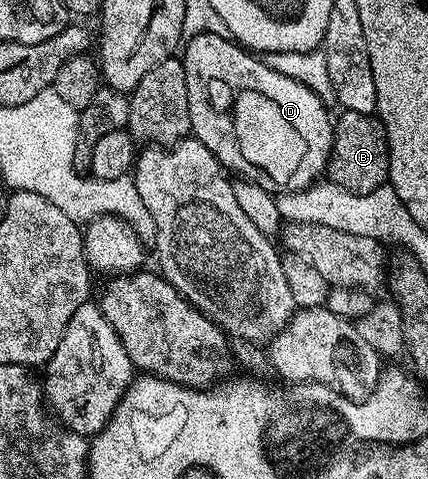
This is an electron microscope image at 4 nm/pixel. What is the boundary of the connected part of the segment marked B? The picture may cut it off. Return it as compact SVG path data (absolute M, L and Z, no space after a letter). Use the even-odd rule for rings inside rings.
M340 110L334 120L335 132L331 145L331 156L327 162L326 178L341 185L351 195L375 193L378 187L388 182L389 145L387 130L375 115Z

